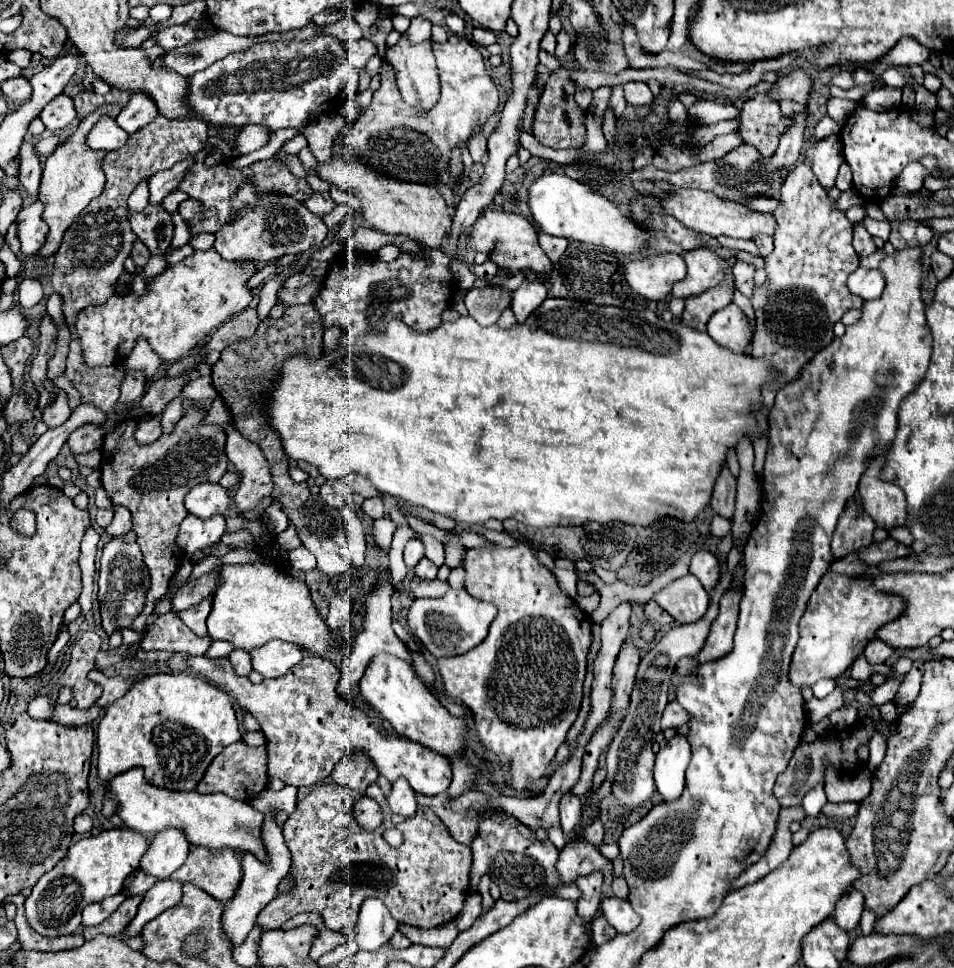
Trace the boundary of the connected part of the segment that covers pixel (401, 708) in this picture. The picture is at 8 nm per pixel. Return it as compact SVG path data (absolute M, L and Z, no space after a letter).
M381 652L369 662L369 666L367 666L367 670L365 670L363 678L361 678L359 690L361 690L363 698L365 698L365 702L369 706L373 706L383 718L387 718L391 722L391 726L401 736L405 736L405 738L409 738L413 742L419 742L419 744L431 748L437 754L443 754L443 756L451 758L453 780L451 780L451 786L447 788L449 796L459 796L461 792L469 790L469 786L475 780L475 772L461 758L463 738L465 738L467 728L463 726L461 720L453 718L443 708L443 704L429 692L427 684L413 672L411 664L407 664L405 660L401 660L401 658L393 656L393 654Z

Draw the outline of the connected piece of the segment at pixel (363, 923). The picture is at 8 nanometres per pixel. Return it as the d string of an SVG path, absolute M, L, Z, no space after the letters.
M367 898L355 922L355 942L361 950L375 950L391 940L397 926L383 900Z

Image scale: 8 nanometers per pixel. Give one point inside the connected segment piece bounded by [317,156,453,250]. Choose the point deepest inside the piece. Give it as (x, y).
(418, 211)

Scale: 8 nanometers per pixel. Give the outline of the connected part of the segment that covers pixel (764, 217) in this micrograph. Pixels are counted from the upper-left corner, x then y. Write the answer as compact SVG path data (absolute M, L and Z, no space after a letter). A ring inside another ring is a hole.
M673 188L671 196L663 200L663 206L671 216L681 220L685 226L695 228L701 234L709 236L731 236L731 238L743 238L743 240L753 240L757 234L767 234L773 236L777 230L773 214L749 210L743 204L729 202L729 200L719 200L717 196L711 196L709 192L699 192L699 190L687 190L687 188Z

